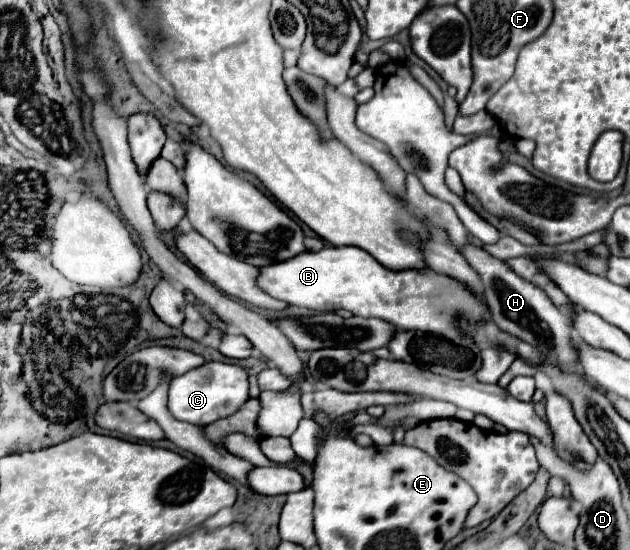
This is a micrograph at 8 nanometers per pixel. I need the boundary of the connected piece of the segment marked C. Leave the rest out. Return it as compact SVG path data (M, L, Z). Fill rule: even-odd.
M206 362L182 376L172 378L168 390L168 410L176 420L206 426L238 412L240 406L250 400L248 386L248 372L242 366L226 362Z

